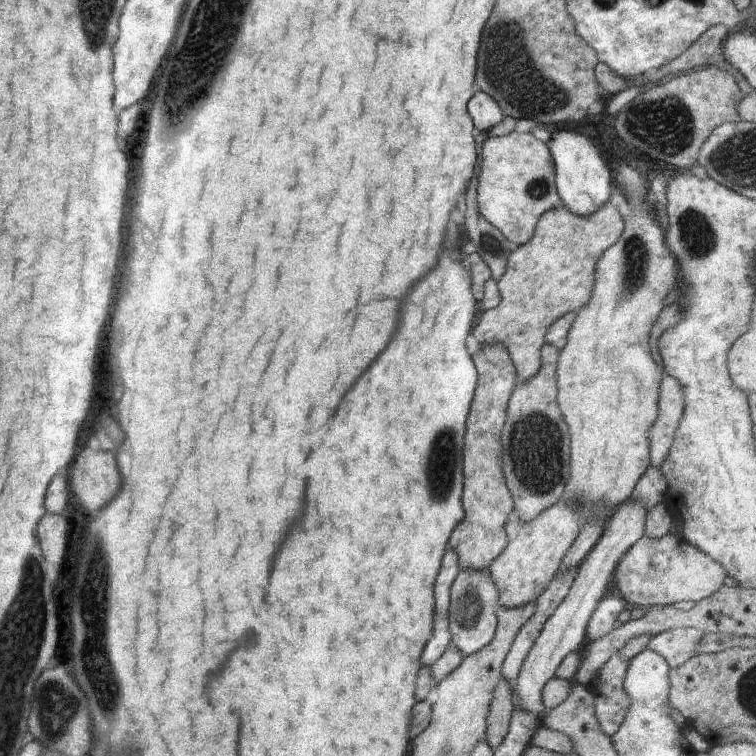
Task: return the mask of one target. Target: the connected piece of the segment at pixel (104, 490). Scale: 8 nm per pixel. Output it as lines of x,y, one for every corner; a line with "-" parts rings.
85,447
70,470
69,486
74,496
78,495
80,506
92,517
98,516
120,486
114,454

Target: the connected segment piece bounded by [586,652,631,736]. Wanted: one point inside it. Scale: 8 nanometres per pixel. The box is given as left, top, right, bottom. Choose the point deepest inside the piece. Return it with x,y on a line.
611,702

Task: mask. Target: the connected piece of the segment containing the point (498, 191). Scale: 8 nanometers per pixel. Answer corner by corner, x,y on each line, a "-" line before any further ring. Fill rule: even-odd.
512,131
500,137
486,138
483,148
482,166
480,166
480,178
478,178
480,214
500,230
510,242
516,246
524,244
532,238
542,214
563,204
555,185
555,164
548,145
537,138
537,134

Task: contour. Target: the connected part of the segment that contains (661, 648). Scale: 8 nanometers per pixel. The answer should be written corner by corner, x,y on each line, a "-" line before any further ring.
678,627
654,635
647,647
663,656
669,667
674,668
698,654
697,650
703,634
694,627

